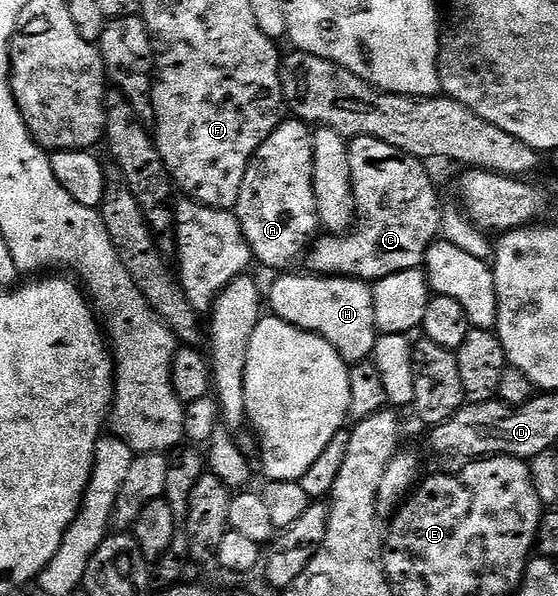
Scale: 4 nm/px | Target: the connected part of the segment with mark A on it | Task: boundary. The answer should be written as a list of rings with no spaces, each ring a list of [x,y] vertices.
[[[283,120],[268,140],[260,144],[246,169],[236,213],[251,255],[278,270],[274,272],[293,267],[290,265],[307,253],[319,233],[313,163],[314,135],[311,127],[301,120]]]

